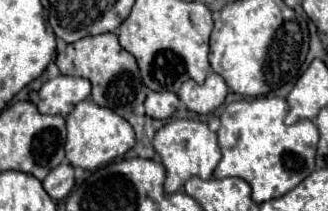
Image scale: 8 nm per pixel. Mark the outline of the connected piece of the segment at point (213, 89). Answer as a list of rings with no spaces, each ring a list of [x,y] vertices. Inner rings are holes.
[[[210,73],[202,85],[198,85],[194,79],[188,79],[180,91],[178,97],[186,103],[186,107],[194,113],[212,113],[216,107],[220,107],[226,99],[228,85],[218,73]]]

